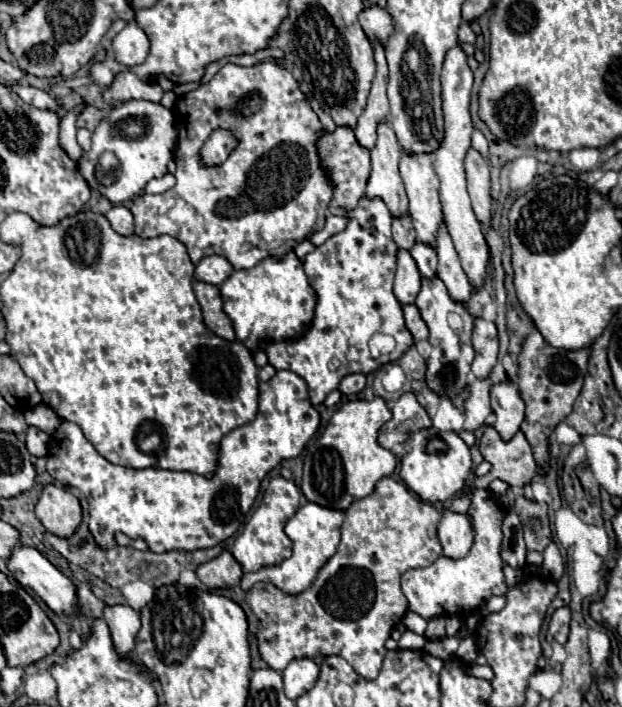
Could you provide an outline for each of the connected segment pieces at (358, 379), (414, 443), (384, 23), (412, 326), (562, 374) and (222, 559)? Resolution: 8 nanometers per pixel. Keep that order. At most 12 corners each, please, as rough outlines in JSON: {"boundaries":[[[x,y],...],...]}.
{"boundaries":[[[349,374],[339,384],[345,396],[365,388],[365,374]],[[431,426],[409,434],[399,476],[445,504],[471,476],[469,446]],[[377,4],[361,10],[359,22],[371,42],[389,38],[393,22]],[[415,304],[403,306],[407,328],[415,342],[429,336]],[[533,330],[517,358],[525,432],[539,466],[579,396],[589,350]],[[229,550],[195,574],[209,588],[231,588],[243,568]]]}

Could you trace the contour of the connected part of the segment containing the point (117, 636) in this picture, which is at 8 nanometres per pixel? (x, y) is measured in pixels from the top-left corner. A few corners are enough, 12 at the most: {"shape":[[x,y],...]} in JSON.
{"shape":[[123,604],[107,606],[103,618],[117,652],[133,654],[139,614]]}

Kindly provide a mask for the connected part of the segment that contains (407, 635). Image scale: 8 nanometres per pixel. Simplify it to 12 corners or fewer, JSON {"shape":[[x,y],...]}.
{"shape":[[405,631],[399,648],[421,650],[427,639]]}

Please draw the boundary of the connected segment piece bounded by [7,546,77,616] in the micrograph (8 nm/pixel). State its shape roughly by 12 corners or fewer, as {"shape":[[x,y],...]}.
{"shape":[[17,546],[7,570],[53,612],[77,614],[75,584],[37,548]]}

